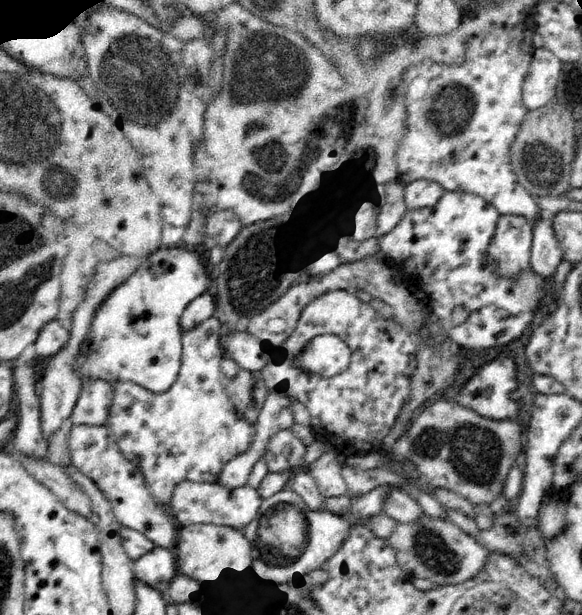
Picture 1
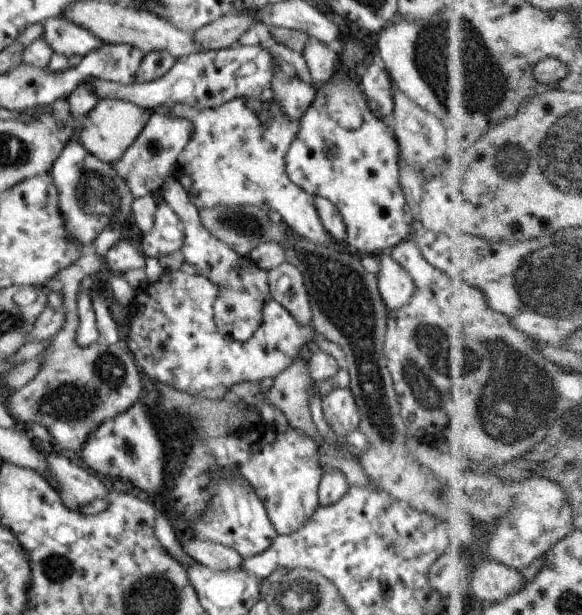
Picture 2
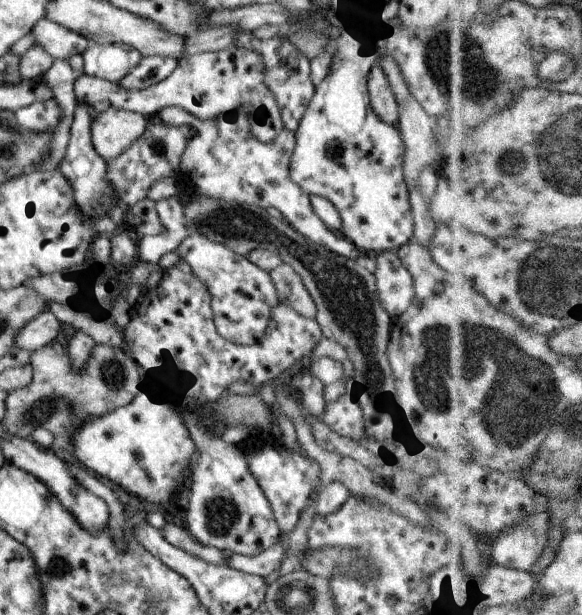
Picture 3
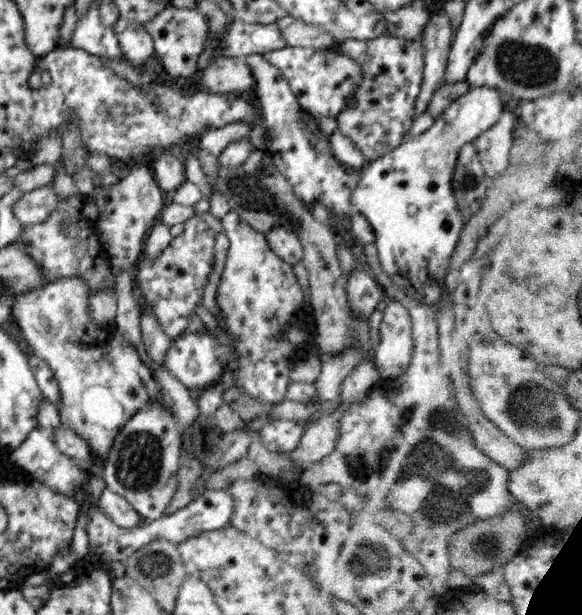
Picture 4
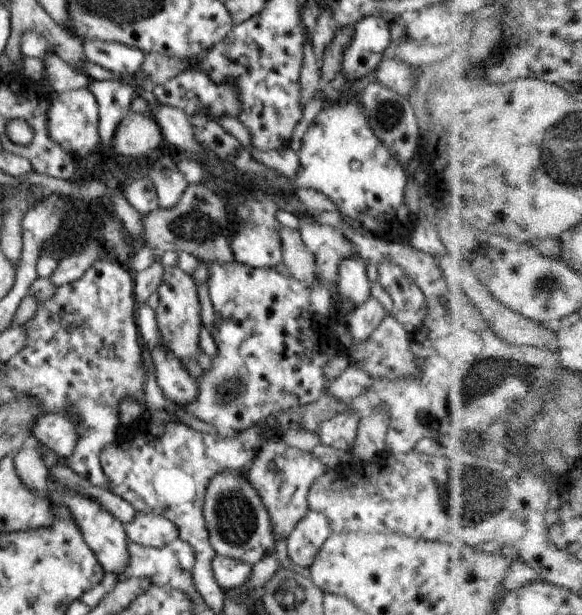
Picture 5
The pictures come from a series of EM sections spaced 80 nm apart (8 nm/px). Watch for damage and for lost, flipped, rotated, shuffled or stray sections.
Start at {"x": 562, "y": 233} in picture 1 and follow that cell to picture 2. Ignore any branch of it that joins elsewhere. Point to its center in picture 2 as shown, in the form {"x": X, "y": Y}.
{"x": 227, "y": 595}

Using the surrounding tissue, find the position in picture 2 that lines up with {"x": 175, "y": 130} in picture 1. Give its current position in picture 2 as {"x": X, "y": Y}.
{"x": 502, "y": 287}

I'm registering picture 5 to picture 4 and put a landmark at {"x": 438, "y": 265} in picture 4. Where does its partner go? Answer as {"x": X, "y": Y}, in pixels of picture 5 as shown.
{"x": 401, "y": 201}

